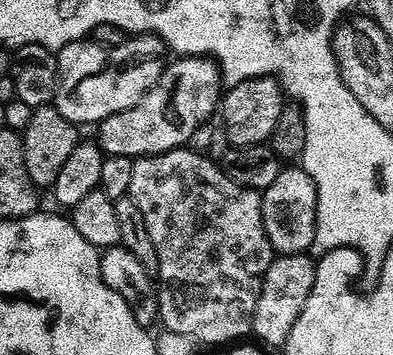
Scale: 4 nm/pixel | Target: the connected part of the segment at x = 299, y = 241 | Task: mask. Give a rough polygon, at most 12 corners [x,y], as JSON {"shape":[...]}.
{"shape":[[282,167],[261,192],[274,253],[312,249],[317,187],[304,168]]}

